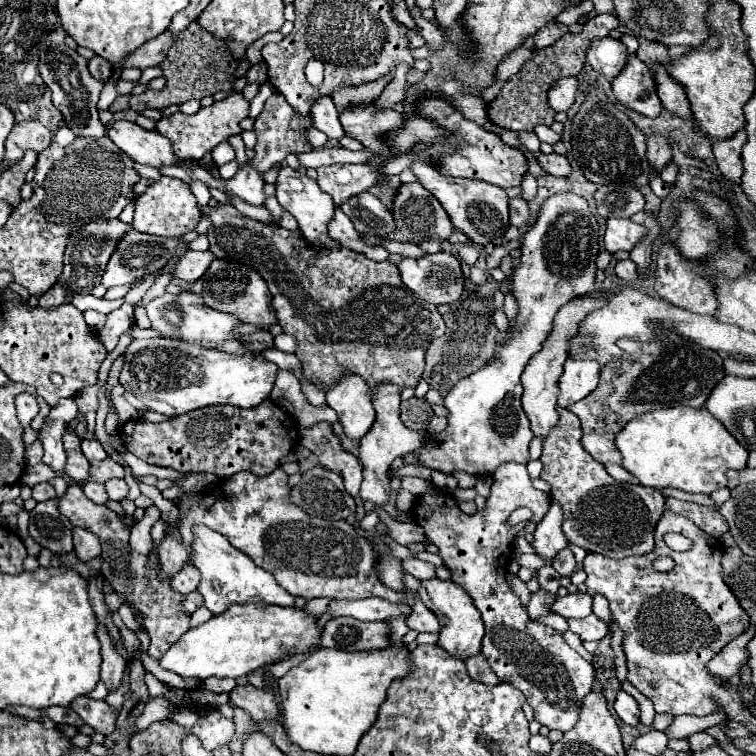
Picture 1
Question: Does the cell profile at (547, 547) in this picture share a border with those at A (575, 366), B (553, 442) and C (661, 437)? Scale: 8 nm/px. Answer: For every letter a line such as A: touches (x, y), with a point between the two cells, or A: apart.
A: apart
B: touches (562, 519)
C: apart

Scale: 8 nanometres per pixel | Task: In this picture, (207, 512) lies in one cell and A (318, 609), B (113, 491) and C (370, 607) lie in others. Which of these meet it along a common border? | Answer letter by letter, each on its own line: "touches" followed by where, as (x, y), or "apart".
A: touches (320, 597)
B: apart
C: touches (366, 597)

